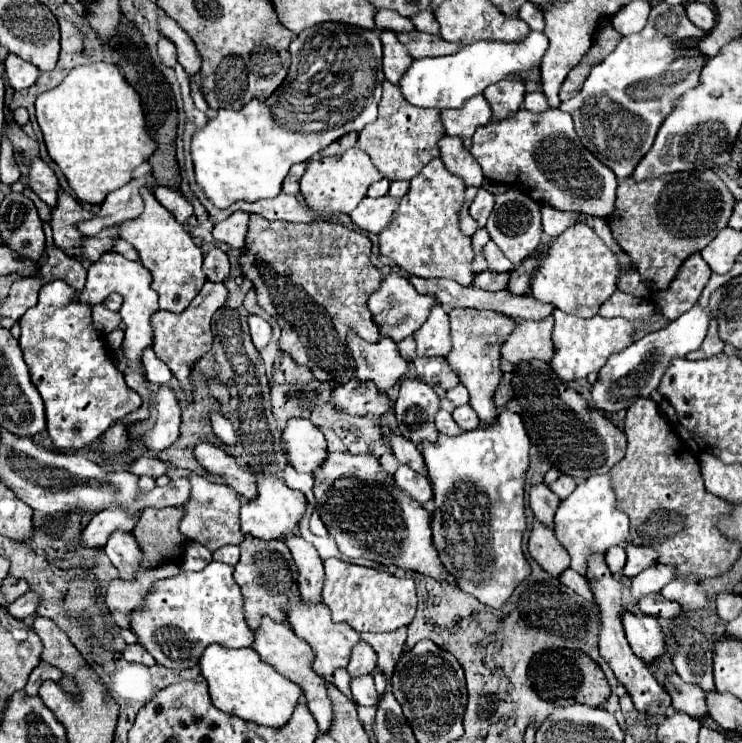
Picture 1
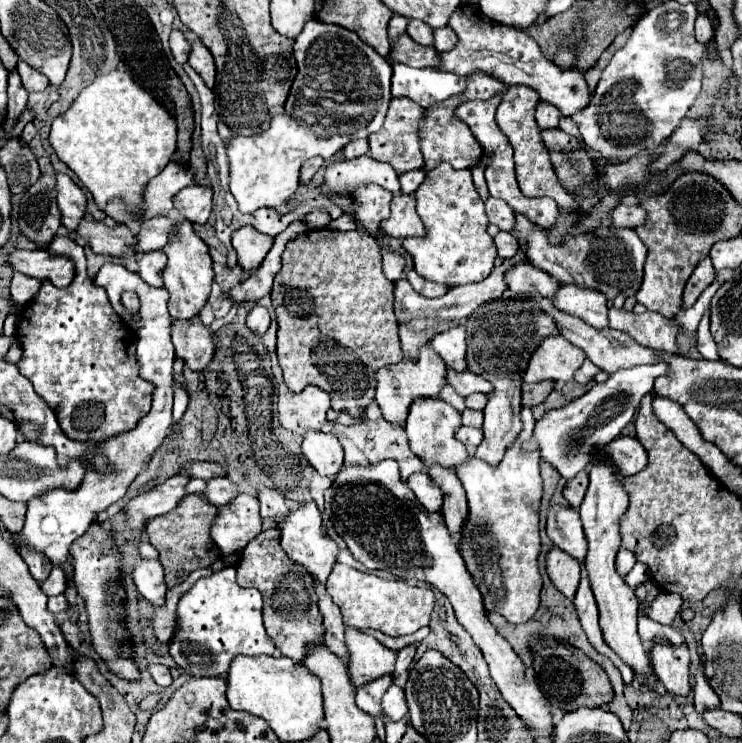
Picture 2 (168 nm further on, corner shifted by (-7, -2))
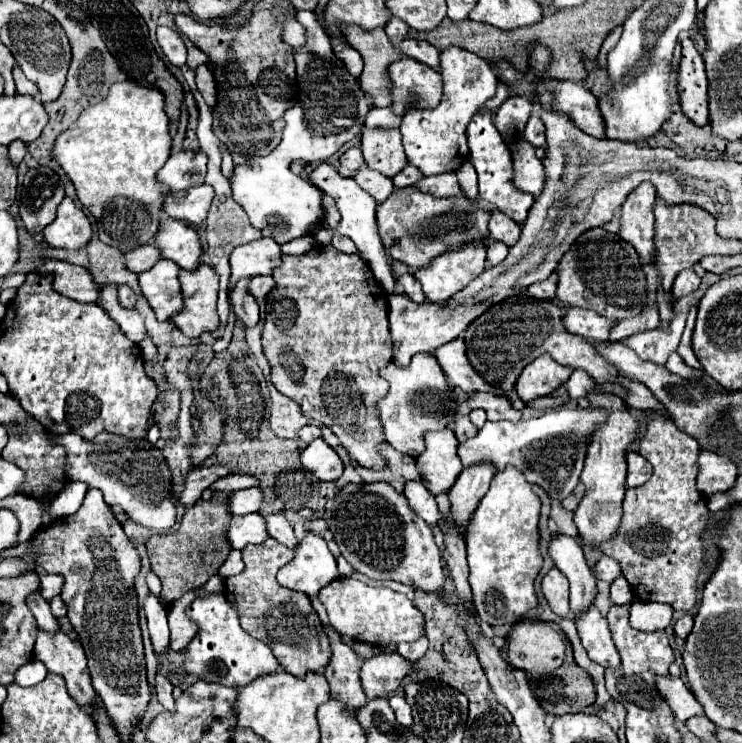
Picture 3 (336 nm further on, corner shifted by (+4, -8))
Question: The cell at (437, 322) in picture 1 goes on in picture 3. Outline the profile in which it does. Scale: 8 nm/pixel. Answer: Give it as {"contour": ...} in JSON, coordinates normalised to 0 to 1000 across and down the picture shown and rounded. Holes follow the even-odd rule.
{"contour":[[[615,455],[615,458],[601,460],[598,466],[588,468],[585,479],[612,520],[623,522],[625,528],[639,528],[639,525],[666,528],[666,522],[652,509],[647,509],[639,501],[639,495],[633,493],[623,455]]]}

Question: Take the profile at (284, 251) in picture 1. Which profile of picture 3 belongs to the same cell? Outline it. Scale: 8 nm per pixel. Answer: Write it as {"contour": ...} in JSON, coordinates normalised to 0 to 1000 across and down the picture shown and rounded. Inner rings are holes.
{"contour":[[[423,328],[418,339],[402,345],[383,342],[380,355],[367,366],[372,385],[358,398],[353,463],[372,525],[396,538],[415,563],[445,576],[482,624],[512,633],[518,616],[507,600],[518,592],[518,584],[507,544],[523,525],[523,517],[509,506],[509,498],[528,487],[528,460],[523,447],[523,401],[512,382],[501,380],[496,385],[496,363],[499,358],[482,342],[461,342],[445,328]]]}

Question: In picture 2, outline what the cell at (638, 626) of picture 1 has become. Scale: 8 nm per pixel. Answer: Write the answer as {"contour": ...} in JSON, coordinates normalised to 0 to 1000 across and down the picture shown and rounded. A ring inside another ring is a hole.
{"contour":[[[880,867],[875,883],[877,883],[883,907],[896,921],[899,931],[904,931],[910,937],[926,937],[931,931],[929,875],[923,867],[918,872]]]}

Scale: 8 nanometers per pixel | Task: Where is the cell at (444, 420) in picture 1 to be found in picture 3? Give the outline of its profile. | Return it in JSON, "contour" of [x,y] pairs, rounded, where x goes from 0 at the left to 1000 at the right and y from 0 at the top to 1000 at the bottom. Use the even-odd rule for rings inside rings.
{"contour":[[[755,546],[730,557],[728,563],[701,568],[655,568],[642,587],[617,598],[617,614],[623,616],[625,627],[663,622],[671,633],[677,633],[679,627],[690,624],[706,635],[714,651],[725,651],[741,670],[757,673],[779,651],[798,579],[811,568],[817,568],[817,552],[801,546]]]}

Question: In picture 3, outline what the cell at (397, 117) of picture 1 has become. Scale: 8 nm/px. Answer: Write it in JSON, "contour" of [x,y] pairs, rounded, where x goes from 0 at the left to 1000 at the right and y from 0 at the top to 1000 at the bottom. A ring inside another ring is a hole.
{"contour":[[[491,172],[488,207],[496,226],[528,240],[550,221],[536,172]]]}

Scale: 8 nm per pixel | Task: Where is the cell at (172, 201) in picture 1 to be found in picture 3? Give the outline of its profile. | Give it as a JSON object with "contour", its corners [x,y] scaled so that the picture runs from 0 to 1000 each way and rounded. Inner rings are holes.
{"contour":[[[270,248],[270,250],[251,256],[251,258],[229,261],[221,269],[218,285],[235,296],[245,296],[256,304],[267,304],[278,293],[286,266],[288,266],[286,250]]]}

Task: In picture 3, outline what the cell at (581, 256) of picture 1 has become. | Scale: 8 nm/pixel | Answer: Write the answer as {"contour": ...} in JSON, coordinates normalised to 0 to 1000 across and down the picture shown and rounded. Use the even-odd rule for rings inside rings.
{"contour":[[[760,412],[757,433],[765,447],[779,450],[790,458],[803,458],[803,460],[819,460],[822,444],[830,436],[830,431],[811,428],[809,423],[779,415],[779,412]]]}

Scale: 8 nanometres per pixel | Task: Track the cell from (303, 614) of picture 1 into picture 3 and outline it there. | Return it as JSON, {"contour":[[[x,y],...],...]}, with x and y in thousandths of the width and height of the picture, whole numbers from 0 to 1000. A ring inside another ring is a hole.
{"contour":[[[536,878],[528,880],[507,880],[493,886],[485,899],[488,929],[496,939],[520,937],[531,931],[542,913],[555,904],[555,891],[544,891]]]}

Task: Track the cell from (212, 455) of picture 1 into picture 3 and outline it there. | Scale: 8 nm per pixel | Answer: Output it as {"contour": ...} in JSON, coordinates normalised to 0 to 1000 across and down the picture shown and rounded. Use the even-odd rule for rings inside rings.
{"contour":[[[361,692],[361,694],[356,694],[356,700],[358,700],[358,713],[367,724],[385,732],[388,738],[396,738],[402,732],[394,705],[380,692]]]}

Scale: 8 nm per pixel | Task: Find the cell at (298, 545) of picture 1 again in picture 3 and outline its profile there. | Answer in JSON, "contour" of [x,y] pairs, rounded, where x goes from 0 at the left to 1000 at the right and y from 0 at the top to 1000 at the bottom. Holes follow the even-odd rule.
{"contour":[[[437,843],[437,851],[445,861],[445,891],[437,899],[437,910],[445,921],[445,931],[447,937],[453,937],[458,945],[464,945],[469,953],[474,953],[477,958],[496,945],[496,939],[488,931],[485,923],[485,894],[488,886],[482,880],[474,878],[472,869],[466,869],[466,864],[461,864],[458,853],[447,845],[447,843]]]}

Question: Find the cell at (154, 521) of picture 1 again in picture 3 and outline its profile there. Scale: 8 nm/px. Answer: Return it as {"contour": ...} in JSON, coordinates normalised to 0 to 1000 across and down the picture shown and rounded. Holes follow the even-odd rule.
{"contour":[[[291,662],[286,673],[280,676],[264,676],[261,681],[251,684],[240,713],[229,719],[213,719],[205,721],[197,729],[199,751],[205,759],[205,767],[213,773],[218,783],[216,805],[221,810],[232,810],[243,805],[251,794],[272,789],[280,783],[283,775],[294,770],[299,756],[305,754],[307,743],[313,740],[305,729],[305,708],[310,700],[310,689],[305,681],[305,662]]]}

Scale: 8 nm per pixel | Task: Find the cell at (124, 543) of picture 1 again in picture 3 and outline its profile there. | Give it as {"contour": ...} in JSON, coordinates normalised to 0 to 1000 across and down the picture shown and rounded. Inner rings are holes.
{"contour":[[[199,797],[199,802],[194,805],[194,824],[197,824],[199,851],[202,851],[208,875],[218,880],[226,875],[229,851],[226,851],[226,837],[224,837],[224,821],[205,797]]]}

